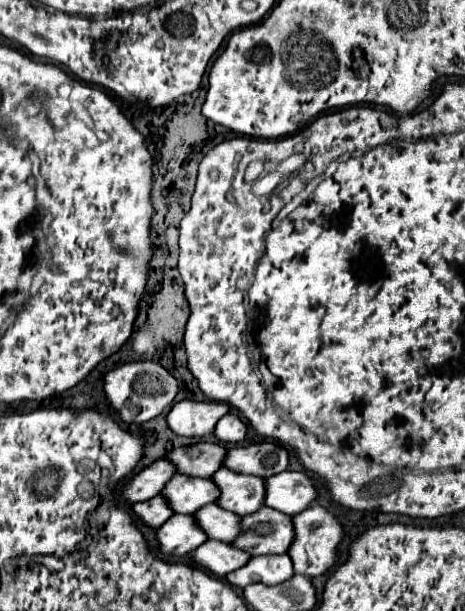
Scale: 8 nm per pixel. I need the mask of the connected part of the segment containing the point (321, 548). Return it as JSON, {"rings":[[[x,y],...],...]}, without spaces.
{"rings":[[[311,506],[291,518],[293,518],[293,528],[295,528],[295,540],[293,540],[293,546],[289,546],[287,554],[295,566],[295,572],[309,578],[327,572],[335,562],[335,550],[343,538],[341,524],[323,506]]]}

